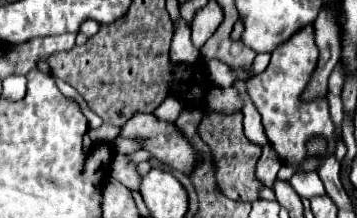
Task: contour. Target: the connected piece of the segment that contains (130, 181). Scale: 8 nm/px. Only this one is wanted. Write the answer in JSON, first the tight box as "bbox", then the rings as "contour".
{"bbox":[111,152,139,190],"contour":[[[113,152],[113,160],[111,160],[111,176],[115,180],[119,180],[121,184],[125,184],[127,188],[131,190],[137,190],[137,184],[139,184],[139,174],[135,170],[135,164],[129,162],[125,158],[125,154],[119,154],[119,152]]]}

